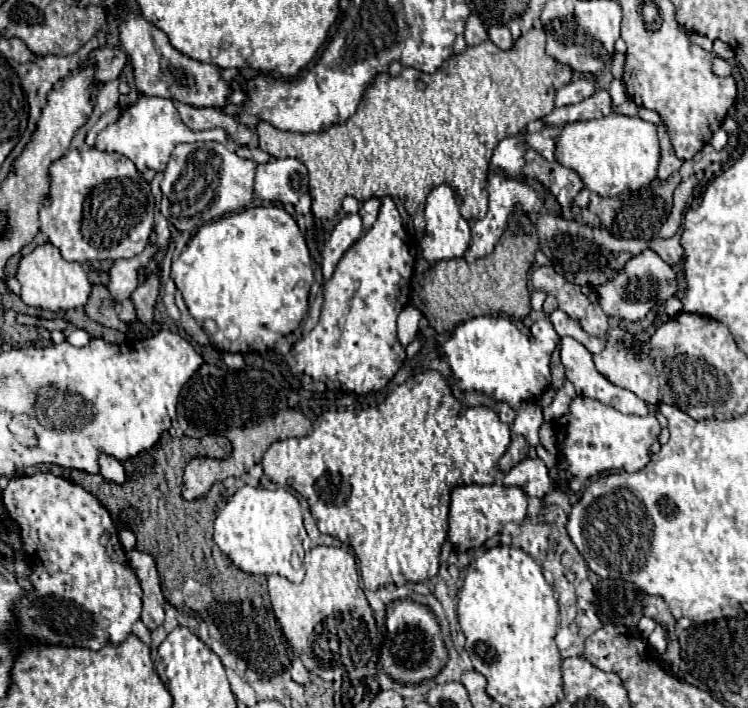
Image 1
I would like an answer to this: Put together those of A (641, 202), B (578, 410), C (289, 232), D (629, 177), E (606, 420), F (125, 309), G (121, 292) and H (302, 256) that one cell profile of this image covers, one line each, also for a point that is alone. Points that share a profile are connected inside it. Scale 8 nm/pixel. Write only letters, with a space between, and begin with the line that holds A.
A
B E
C H
D
F
G

